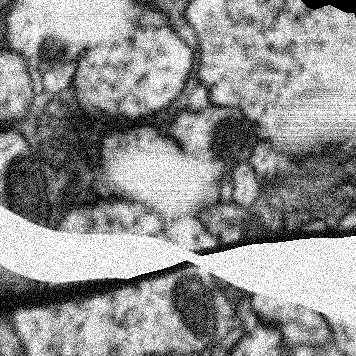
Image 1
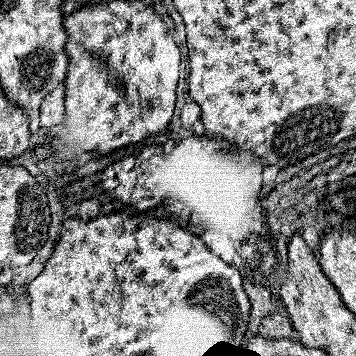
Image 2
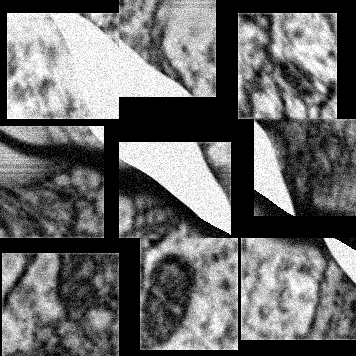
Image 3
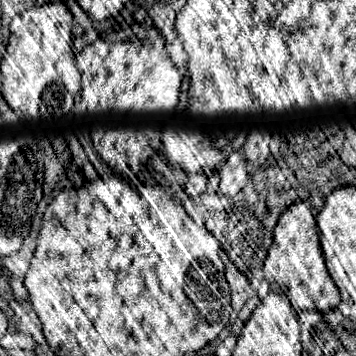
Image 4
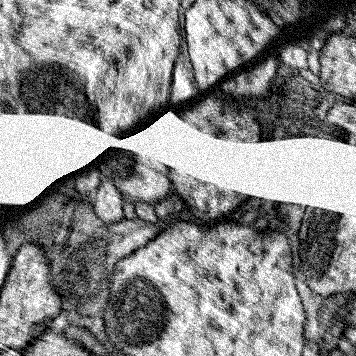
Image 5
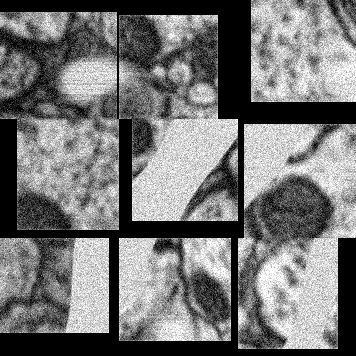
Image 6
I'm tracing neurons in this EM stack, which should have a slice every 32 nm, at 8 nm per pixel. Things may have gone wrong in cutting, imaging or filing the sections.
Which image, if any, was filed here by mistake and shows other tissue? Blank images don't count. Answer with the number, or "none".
none

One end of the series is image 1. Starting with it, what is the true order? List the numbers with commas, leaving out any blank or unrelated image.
1, 4, 5, 3, 6, 2

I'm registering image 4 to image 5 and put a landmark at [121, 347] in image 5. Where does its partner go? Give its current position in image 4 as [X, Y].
[223, 327]

